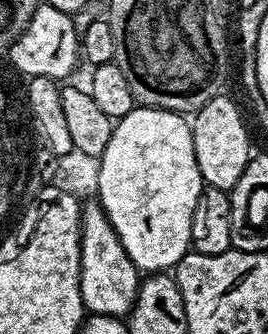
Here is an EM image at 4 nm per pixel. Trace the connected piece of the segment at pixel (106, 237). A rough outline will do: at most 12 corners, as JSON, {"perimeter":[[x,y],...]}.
{"perimeter":[[83,204],[87,314],[125,318],[140,270],[101,204]]}

